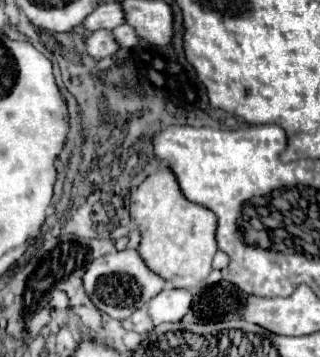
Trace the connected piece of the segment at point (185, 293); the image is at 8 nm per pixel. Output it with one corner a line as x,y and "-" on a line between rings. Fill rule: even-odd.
165,288
157,298
149,302
149,314
153,324
159,326
163,322
179,322
191,308
191,292
183,288

